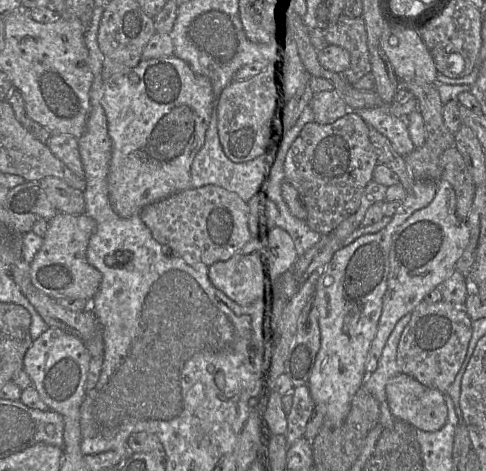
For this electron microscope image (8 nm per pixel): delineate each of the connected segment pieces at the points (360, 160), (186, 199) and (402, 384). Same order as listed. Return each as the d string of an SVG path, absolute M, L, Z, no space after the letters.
M348 110L344 116L330 124L315 121L305 124L289 155L287 171L291 184L298 191L307 210L305 221L308 226L321 235L327 235L354 214L359 208L364 189L373 180L373 170L377 164L377 156L369 140L369 125L355 110Z
M216 185L191 187L145 206L139 214L153 238L162 246L163 252L170 250L171 254L182 257L188 264L202 262L209 267L215 262L226 261L252 238L247 203L236 193Z
M404 373L389 379L387 402L396 420L426 432L440 430L446 423L448 410L444 393L429 388Z

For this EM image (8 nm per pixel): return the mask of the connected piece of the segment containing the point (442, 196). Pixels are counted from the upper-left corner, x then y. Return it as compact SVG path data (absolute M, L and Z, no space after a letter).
M446 180L437 182L432 202L415 211L394 233L389 251L387 290L383 297L382 312L376 335L367 356L366 373L377 369L385 344L396 323L424 300L424 297L448 279L455 270L455 263L463 254L470 239L466 221L456 215L457 198Z

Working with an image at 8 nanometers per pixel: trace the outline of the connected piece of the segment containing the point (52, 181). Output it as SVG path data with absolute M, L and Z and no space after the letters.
M46 177L40 182L48 200L58 212L75 215L85 213L83 191L69 186L66 182L56 177Z

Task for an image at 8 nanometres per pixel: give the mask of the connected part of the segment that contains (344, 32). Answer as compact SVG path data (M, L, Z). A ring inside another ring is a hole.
M341 14L335 23L326 23L325 38L328 44L345 48L350 54L349 67L341 72L350 84L355 84L371 72L367 33L362 17L349 18Z

